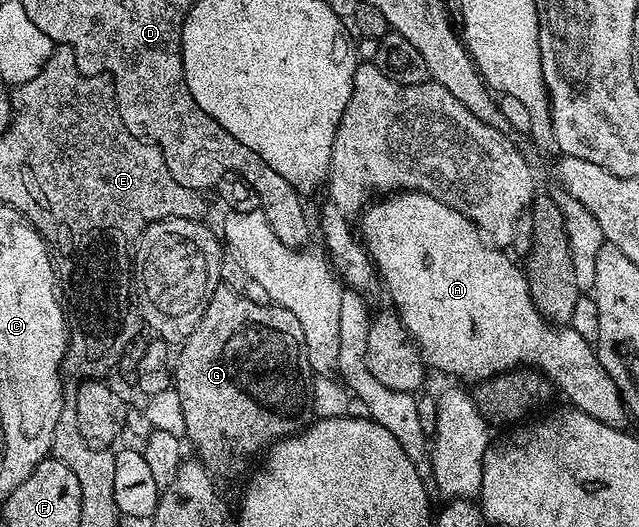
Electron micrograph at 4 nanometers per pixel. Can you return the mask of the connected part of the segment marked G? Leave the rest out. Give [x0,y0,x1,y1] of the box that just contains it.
[173,285,313,476]

